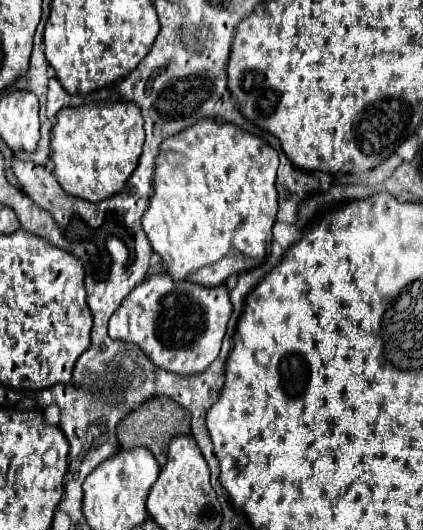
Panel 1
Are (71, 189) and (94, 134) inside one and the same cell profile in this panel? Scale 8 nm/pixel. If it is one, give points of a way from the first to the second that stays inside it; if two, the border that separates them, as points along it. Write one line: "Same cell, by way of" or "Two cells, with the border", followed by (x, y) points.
Same cell, by way of (81, 185), (94, 143)

